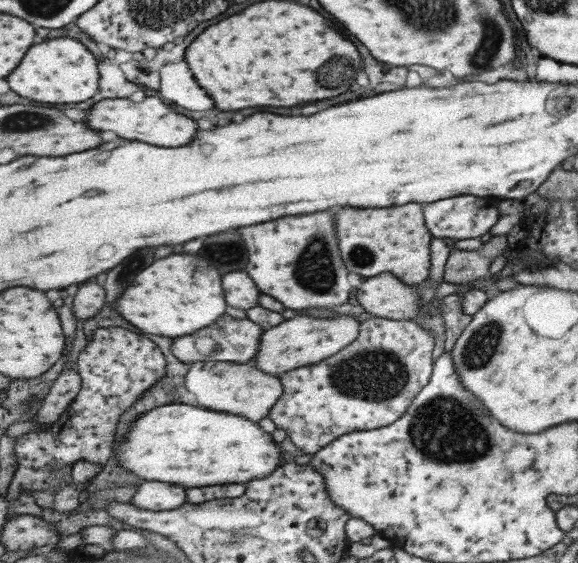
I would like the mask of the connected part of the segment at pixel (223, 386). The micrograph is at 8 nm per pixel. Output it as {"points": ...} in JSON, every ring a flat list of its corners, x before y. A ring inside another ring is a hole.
{"points":[[199,361,190,367,185,377,185,387,195,404,212,411,228,411,234,415,245,415,256,422,269,417,273,407,285,392,278,376,256,368,252,363]]}

